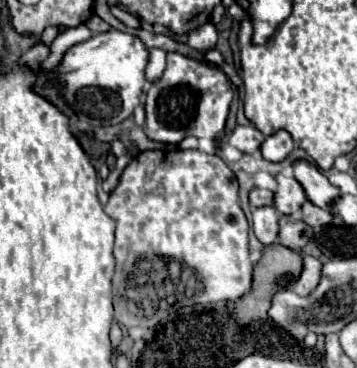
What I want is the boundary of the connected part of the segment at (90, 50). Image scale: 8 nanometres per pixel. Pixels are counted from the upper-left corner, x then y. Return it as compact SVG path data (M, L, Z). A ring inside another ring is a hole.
M120 30L94 34L90 40L72 46L64 54L64 60L58 66L60 82L66 84L62 94L82 118L90 116L102 122L102 126L120 124L140 104L140 94L146 84L146 64L148 48L138 36Z

